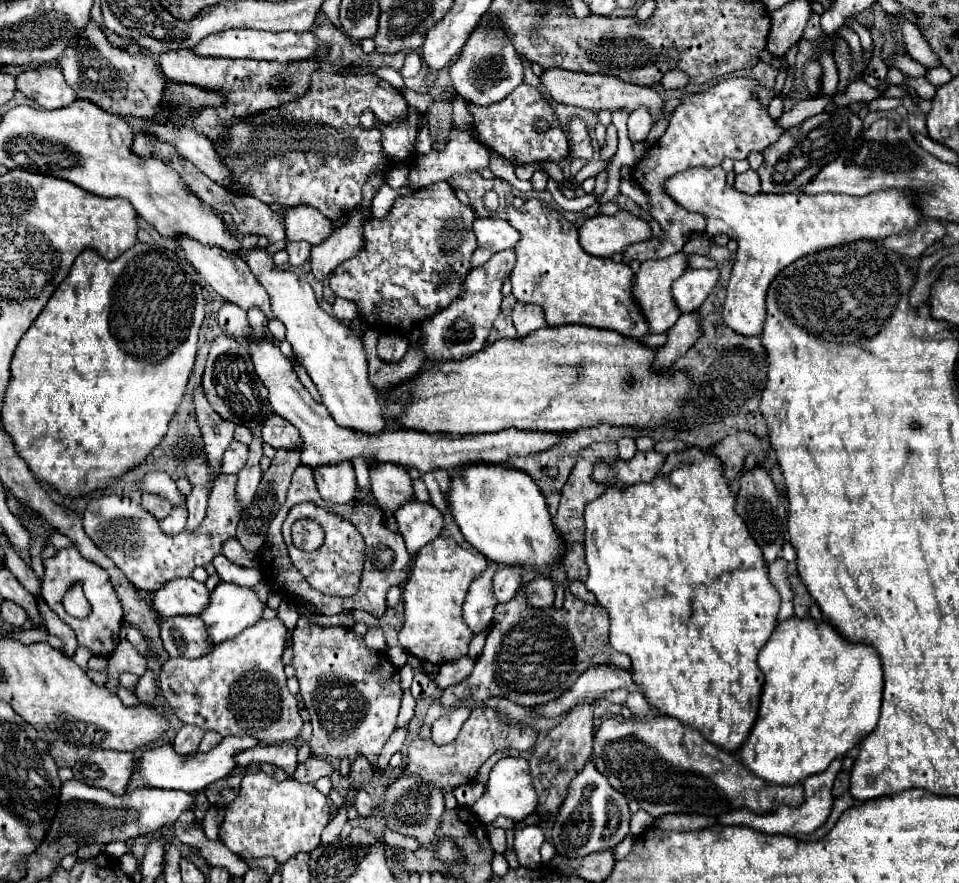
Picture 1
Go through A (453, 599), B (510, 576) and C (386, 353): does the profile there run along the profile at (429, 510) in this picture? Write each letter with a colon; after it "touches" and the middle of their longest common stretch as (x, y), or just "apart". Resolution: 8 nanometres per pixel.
A: touches (425, 545)
B: apart
C: apart

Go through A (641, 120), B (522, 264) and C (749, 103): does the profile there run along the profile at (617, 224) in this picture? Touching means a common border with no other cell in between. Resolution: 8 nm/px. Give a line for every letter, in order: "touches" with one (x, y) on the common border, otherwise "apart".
A: apart
B: touches (584, 249)
C: touches (637, 243)

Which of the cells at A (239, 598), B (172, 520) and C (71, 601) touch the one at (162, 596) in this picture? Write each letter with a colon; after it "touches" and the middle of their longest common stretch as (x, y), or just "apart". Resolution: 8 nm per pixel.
A: touches (207, 605)
B: apart
C: apart

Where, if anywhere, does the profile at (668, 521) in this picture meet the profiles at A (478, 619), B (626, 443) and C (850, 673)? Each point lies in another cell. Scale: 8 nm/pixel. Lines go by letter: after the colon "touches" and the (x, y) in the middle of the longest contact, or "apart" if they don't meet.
A: apart
B: apart
C: touches (761, 686)

